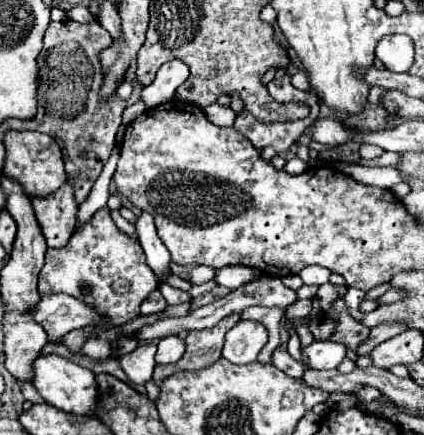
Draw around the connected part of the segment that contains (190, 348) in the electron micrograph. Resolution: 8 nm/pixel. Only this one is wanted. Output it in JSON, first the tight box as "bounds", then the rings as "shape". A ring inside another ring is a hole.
{"bounds":[153,313,239,385],"shape":[[[233,313],[225,317],[219,325],[213,329],[201,329],[201,331],[191,331],[185,339],[185,353],[177,363],[171,365],[155,365],[153,371],[153,381],[159,385],[165,377],[183,371],[183,369],[205,369],[213,365],[221,357],[223,349],[223,337],[225,333],[239,321],[239,313]]]}

